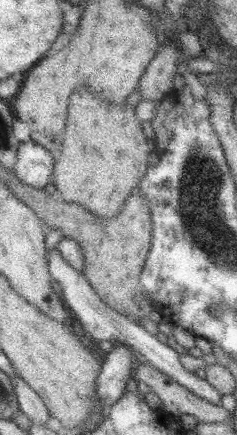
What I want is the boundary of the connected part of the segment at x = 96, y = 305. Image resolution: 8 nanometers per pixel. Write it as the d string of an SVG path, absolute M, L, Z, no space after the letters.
M54 248L52 252L49 252L48 264L53 279L55 279L62 288L61 297L72 310L73 314L75 314L80 328L84 332L89 332L93 340L98 342L101 342L101 340L110 340L118 344L128 345L137 357L145 363L159 370L159 372L170 376L177 384L189 389L189 392L199 395L211 401L211 404L215 404L215 406L221 408L221 403L219 403L221 395L205 379L199 379L195 373L187 372L181 366L178 353L165 343L157 341L155 335L151 335L145 331L140 323L133 322L125 315L121 315L116 310L109 308L109 306L95 294L93 285L87 280L85 274L73 268L73 266L63 258L58 248Z

